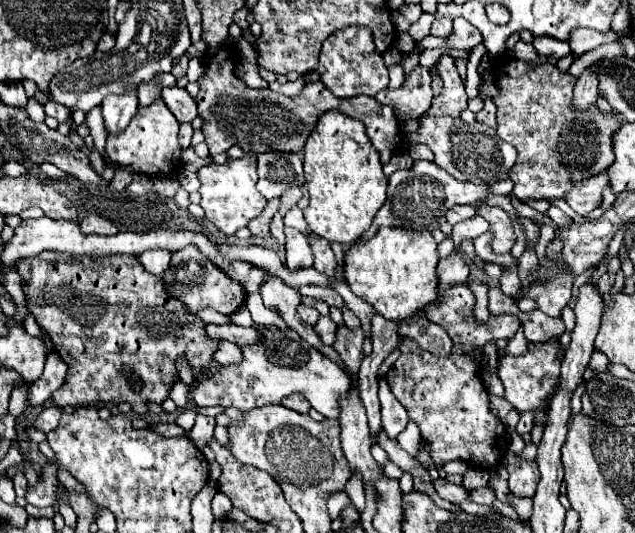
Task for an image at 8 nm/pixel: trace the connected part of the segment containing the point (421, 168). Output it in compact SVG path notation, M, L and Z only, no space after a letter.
M414 161L414 167L408 171L396 171L388 177L388 199L376 213L372 227L360 237L370 239L376 235L378 227L408 227L416 231L434 231L442 223L446 223L446 211L454 205L478 205L492 195L488 185L474 185L470 181L456 181L448 173L444 173L432 161Z

